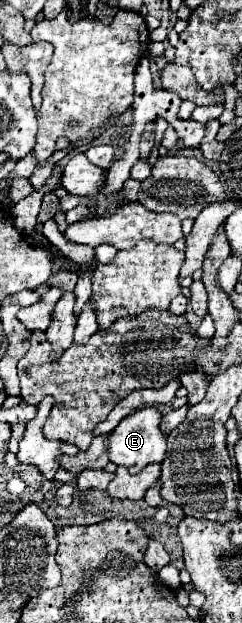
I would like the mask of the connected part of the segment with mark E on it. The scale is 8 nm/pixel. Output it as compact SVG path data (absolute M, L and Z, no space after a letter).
M142 408L126 416L108 436L106 452L110 462L114 462L116 466L128 468L130 474L138 474L144 466L152 462L162 462L166 456L166 436L160 430L160 420L162 420L162 414L156 408Z

